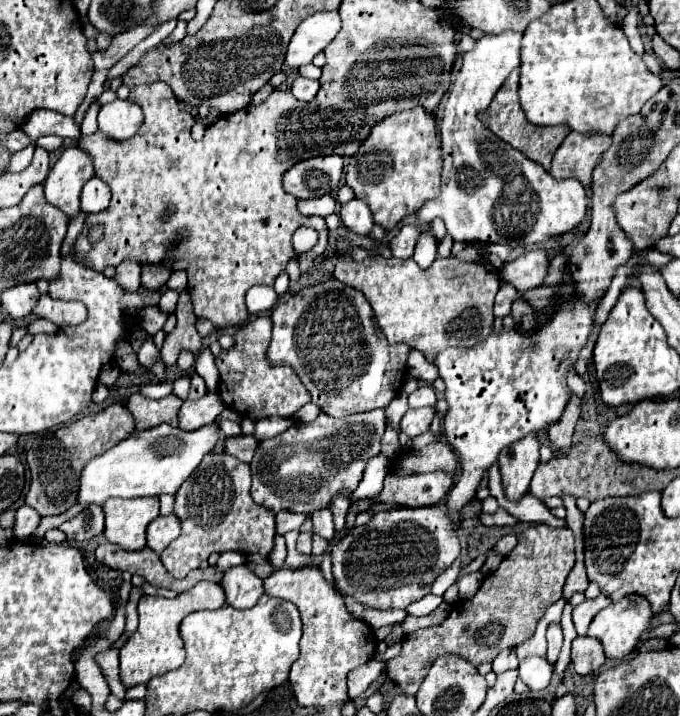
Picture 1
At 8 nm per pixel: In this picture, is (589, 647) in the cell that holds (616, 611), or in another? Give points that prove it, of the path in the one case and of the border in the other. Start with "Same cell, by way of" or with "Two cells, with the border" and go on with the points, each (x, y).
Two cells, with the border (587, 635), (592, 636), (593, 638), (597, 638), (597, 640), (601, 641), (606, 658)

